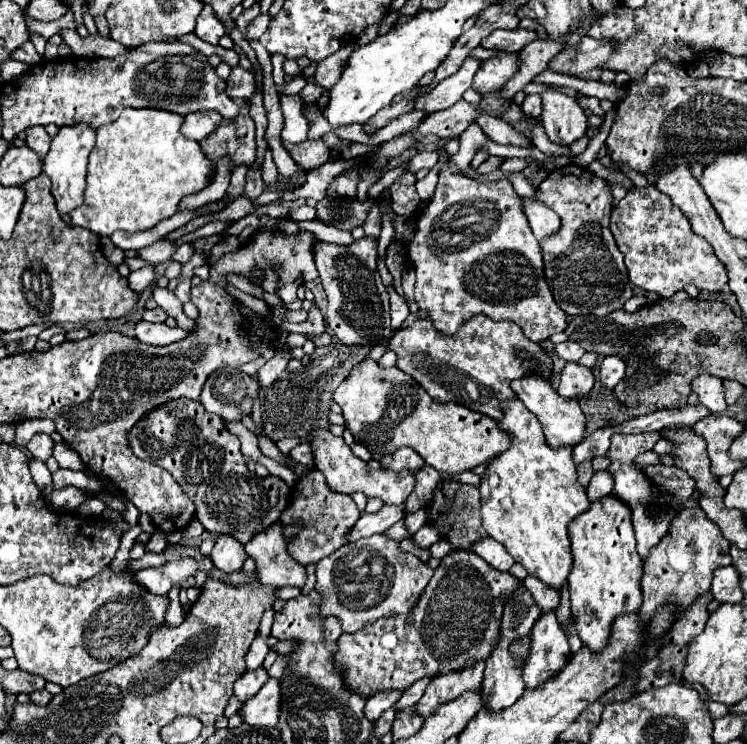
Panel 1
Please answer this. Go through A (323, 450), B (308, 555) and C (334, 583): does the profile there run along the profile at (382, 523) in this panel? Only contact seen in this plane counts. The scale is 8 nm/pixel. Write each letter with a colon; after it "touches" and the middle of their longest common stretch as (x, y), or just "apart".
A: touches (393, 505)
B: touches (352, 527)
C: touches (365, 536)

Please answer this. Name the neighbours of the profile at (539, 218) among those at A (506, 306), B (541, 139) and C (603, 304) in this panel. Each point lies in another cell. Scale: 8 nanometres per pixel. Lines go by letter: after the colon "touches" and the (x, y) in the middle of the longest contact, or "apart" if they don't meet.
A: touches (528, 221)
B: apart
C: touches (555, 213)

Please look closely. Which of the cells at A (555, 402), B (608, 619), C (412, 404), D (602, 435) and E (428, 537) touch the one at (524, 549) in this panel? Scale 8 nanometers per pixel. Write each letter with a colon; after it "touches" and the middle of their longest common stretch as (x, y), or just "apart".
A: touches (542, 427)
B: touches (570, 542)
C: touches (510, 443)
D: touches (572, 458)
E: apart

